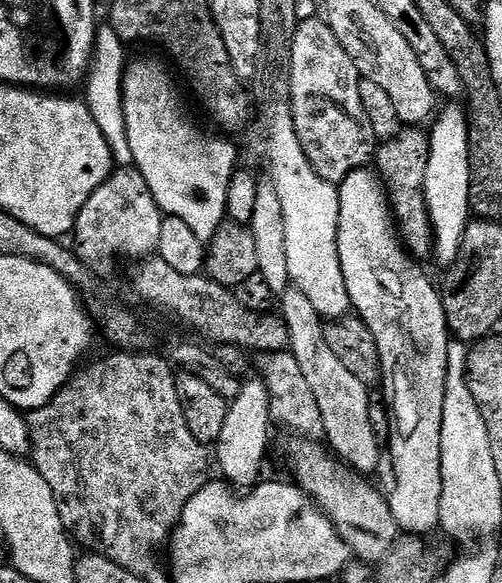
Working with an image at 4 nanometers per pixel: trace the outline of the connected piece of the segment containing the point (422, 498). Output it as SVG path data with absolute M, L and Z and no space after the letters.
M361 168L357 172L347 174L347 178L338 187L339 194L339 230L337 231L337 245L339 246L339 262L343 270L343 282L347 286L349 303L352 311L360 316L361 320L371 330L371 338L375 340L375 346L381 359L381 383L380 387L387 393L389 406L389 443L387 445L387 460L393 463L393 493L388 493L387 499L391 506L391 514L395 518L398 529L410 536L430 535L432 528L436 529L441 522L439 506L443 498L443 470L441 459L443 458L443 402L445 401L445 387L447 386L447 350L451 333L449 323L443 310L441 294L436 283L429 281L429 276L423 269L417 268L418 261L407 251L404 243L399 239L398 229L395 227L395 217L391 211L389 197L381 183L376 171L369 168Z

